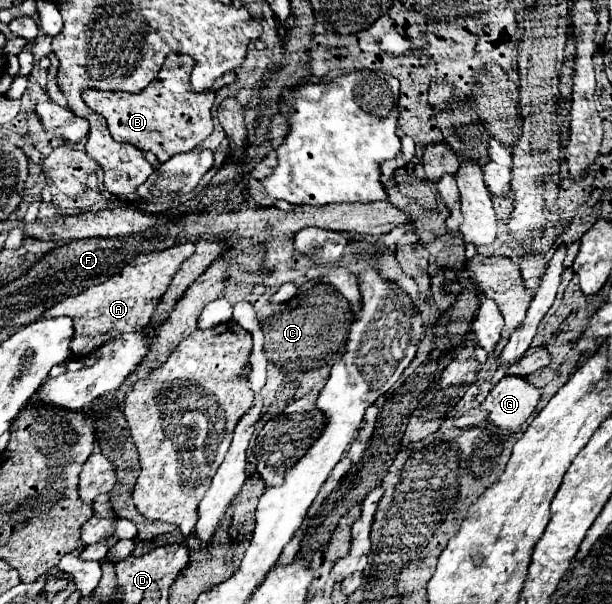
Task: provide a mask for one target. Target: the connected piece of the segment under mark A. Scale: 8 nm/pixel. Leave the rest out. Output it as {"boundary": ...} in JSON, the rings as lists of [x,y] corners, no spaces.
{"boundary":[[[183,242],[175,244],[173,248],[161,250],[161,252],[151,252],[151,254],[141,254],[133,258],[117,276],[109,278],[107,282],[93,286],[79,296],[69,296],[67,300],[61,300],[53,308],[49,308],[43,318],[49,316],[71,316],[75,320],[75,336],[79,340],[73,340],[71,352],[75,356],[71,358],[83,358],[91,354],[93,350],[101,348],[109,338],[115,334],[123,332],[137,332],[143,330],[149,324],[149,318],[159,302],[159,298],[165,294],[169,288],[173,276],[179,272],[181,264],[193,256],[193,242]]]}

